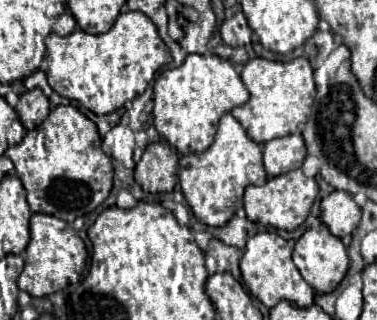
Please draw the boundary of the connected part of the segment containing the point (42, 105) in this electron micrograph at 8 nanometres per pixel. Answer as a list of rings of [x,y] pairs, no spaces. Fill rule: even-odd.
[[[34,88],[20,96],[20,102],[16,104],[16,112],[18,112],[24,128],[32,130],[32,128],[40,126],[44,122],[44,118],[48,116],[50,102],[44,96],[44,92],[40,92],[40,88]]]

